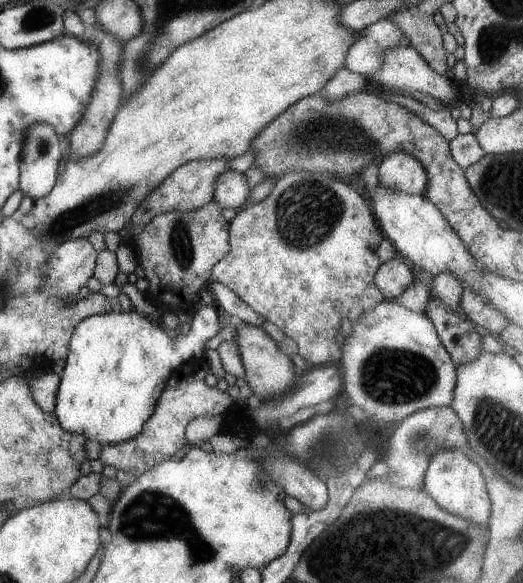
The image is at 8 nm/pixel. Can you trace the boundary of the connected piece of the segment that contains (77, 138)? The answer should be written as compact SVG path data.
M104 33L101 43L97 46L101 53L101 62L96 88L93 91L89 106L86 108L84 118L81 119L81 122L70 134L69 152L66 161L63 161L63 163L67 161L81 161L100 151L107 136L107 131L120 108L122 86L118 80L118 60L124 44L111 33Z

